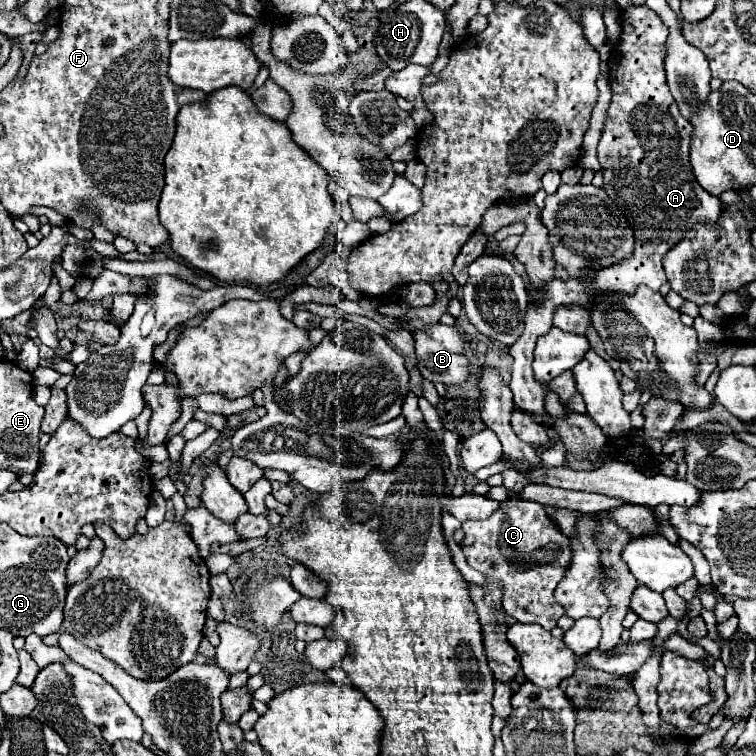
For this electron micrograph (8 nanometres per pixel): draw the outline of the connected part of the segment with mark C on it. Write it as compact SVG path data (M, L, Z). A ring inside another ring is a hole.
M517 501L483 521L465 521L461 549L467 563L493 581L503 585L503 609L521 623L537 623L551 631L565 613L555 601L553 591L571 561L567 537L547 517L543 507L533 501Z

